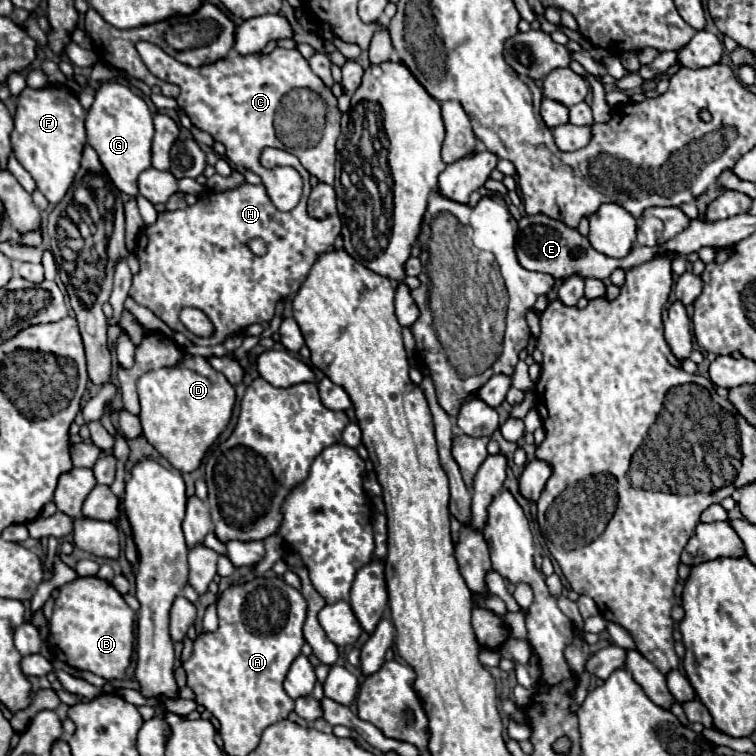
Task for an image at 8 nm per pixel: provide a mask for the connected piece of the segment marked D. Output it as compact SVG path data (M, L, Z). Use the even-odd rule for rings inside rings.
M186 354L180 365L162 367L150 371L138 379L138 395L140 395L140 421L144 429L146 441L166 457L178 471L196 471L210 449L210 445L220 437L220 433L228 427L234 405L236 405L236 391L224 379L222 373L214 371L208 361L202 356Z

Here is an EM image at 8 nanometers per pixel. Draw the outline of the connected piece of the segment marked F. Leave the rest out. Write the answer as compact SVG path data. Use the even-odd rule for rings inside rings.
M44 87L44 89L24 89L18 97L14 131L10 135L14 157L32 175L40 193L48 203L56 205L70 189L76 171L80 169L82 147L86 141L84 129L86 109L78 103L68 87Z

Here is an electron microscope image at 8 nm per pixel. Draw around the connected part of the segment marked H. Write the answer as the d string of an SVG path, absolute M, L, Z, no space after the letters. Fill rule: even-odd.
M266 147L262 151L262 155L260 155L260 161L262 161L264 167L290 165L290 167L294 167L302 175L302 179L304 179L304 195L302 195L302 199L300 199L296 209L292 209L288 213L276 211L276 207L266 197L264 185L242 183L242 185L238 185L234 189L228 189L228 191L212 191L212 189L208 189L204 195L198 197L198 203L192 205L192 207L186 207L186 211L174 211L174 213L166 213L164 211L164 213L160 213L158 221L154 225L146 227L140 233L140 237L138 237L136 255L140 259L140 273L134 275L134 281L132 281L132 287L130 287L130 297L136 303L148 307L170 329L180 331L186 337L188 337L188 329L180 323L178 313L184 307L198 307L198 309L202 309L212 319L216 331L208 339L188 337L196 345L210 345L210 347L214 347L214 345L224 343L224 339L228 335L242 333L252 323L272 321L272 317L276 315L276 305L280 301L284 301L288 295L294 295L300 289L300 285L302 285L304 277L308 275L310 267L314 265L318 253L324 253L326 249L330 249L334 245L334 239L340 235L342 223L340 223L338 213L328 215L324 219L314 219L314 217L308 215L306 201L308 201L308 195L310 195L310 181L308 181L310 173L302 167L298 157L294 157L292 153L282 151L282 149ZM250 237L252 239L260 237L266 243L266 249L268 249L266 255L256 257L246 247Z

